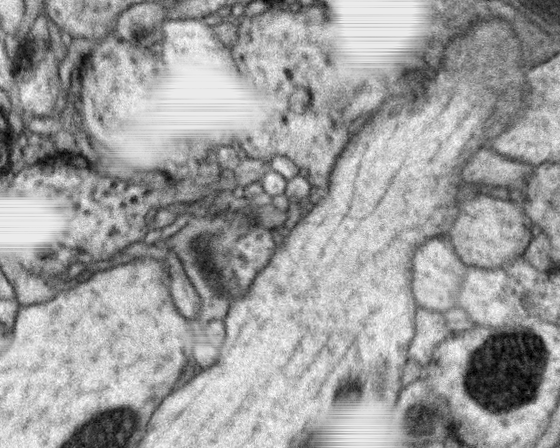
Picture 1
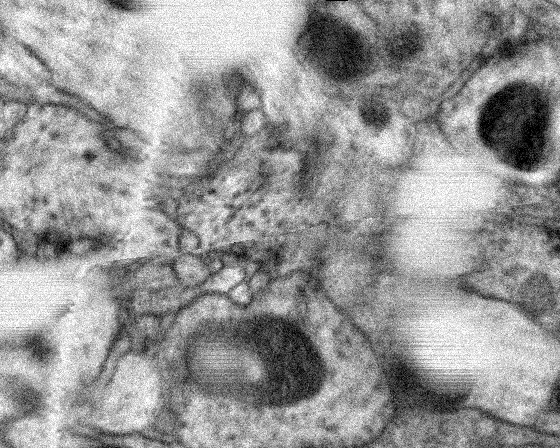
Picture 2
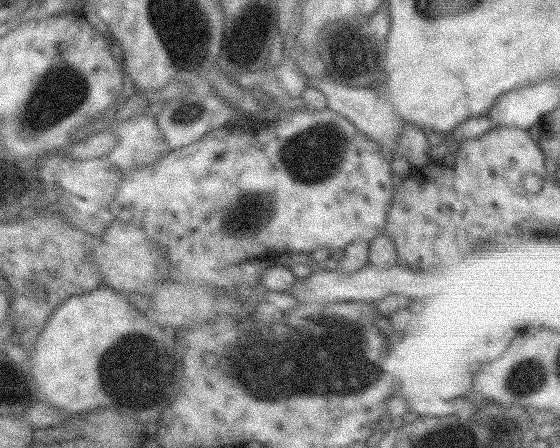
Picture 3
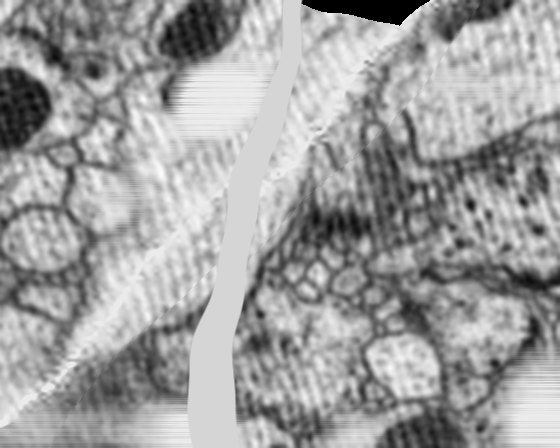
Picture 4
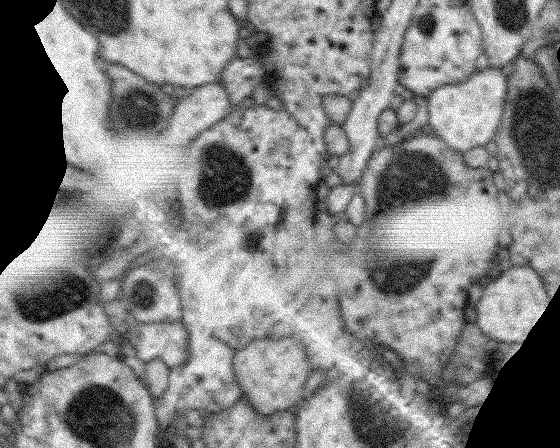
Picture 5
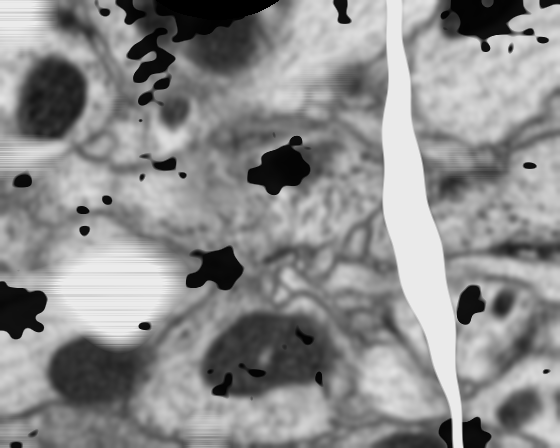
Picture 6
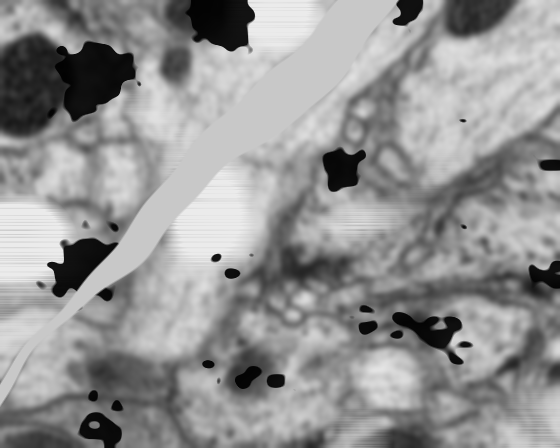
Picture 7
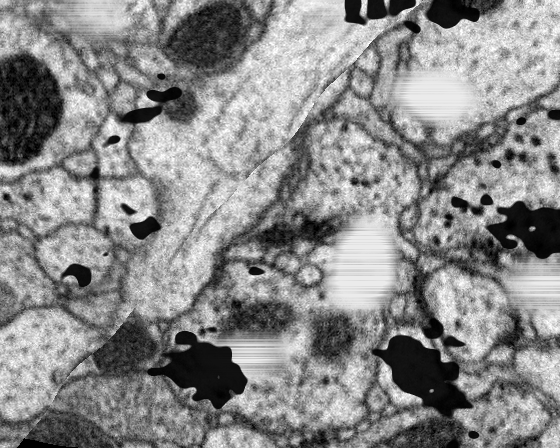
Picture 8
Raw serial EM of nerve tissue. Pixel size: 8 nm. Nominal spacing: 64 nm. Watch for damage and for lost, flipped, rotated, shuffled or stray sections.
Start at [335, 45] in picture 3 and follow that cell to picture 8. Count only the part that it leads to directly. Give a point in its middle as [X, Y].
[389, 47]

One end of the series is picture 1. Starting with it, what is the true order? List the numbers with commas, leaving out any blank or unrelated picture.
1, 4, 7, 8, 2, 6, 5, 3

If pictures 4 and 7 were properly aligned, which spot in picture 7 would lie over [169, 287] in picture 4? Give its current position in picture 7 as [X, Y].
[199, 306]

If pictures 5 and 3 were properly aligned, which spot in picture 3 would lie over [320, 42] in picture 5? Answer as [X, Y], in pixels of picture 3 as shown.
[467, 215]

